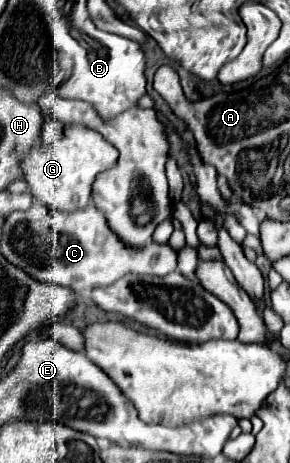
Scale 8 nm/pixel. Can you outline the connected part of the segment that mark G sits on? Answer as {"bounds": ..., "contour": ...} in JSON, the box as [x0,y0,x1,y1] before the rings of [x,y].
{"bounds":[20,124,118,210],"contour":[[[68,124],[64,128],[62,140],[54,142],[52,146],[32,146],[32,150],[22,156],[20,168],[36,200],[46,204],[50,210],[76,210],[78,206],[90,204],[90,192],[96,174],[114,166],[116,158],[118,150],[100,134],[82,124]]]}

